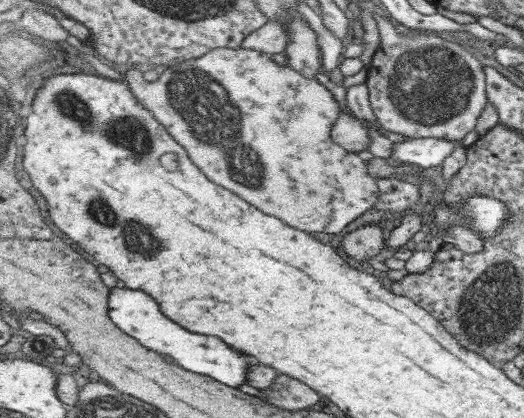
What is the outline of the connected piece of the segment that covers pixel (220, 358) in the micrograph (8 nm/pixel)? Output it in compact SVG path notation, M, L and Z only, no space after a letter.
M112 288L109 296L109 306L112 321L116 323L123 332L135 337L141 345L172 357L181 367L194 373L213 377L216 381L238 388L249 385L249 369L255 367L245 358L246 353L233 349L227 342L219 337L209 337L204 334L192 333L185 329L180 323L172 321L164 310L161 310L160 302L151 297L149 293L124 288Z

